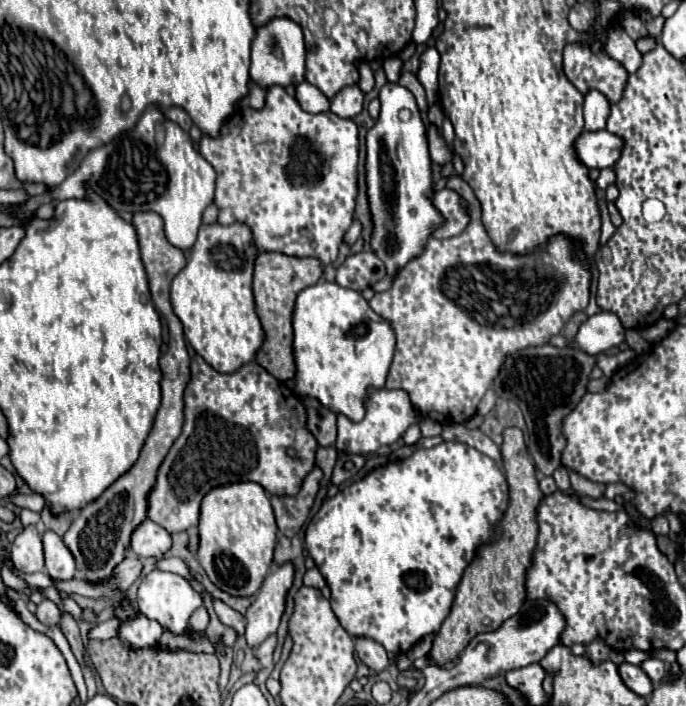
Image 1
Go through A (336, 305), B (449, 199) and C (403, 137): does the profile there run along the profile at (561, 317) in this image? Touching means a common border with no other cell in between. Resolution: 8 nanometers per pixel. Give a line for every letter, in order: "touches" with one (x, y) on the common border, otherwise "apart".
A: touches (394, 335)
B: touches (454, 235)
C: touches (414, 256)

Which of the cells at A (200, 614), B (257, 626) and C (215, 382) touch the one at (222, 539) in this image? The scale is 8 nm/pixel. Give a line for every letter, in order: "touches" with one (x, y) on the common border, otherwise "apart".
A: apart
B: touches (264, 579)
C: touches (227, 485)

